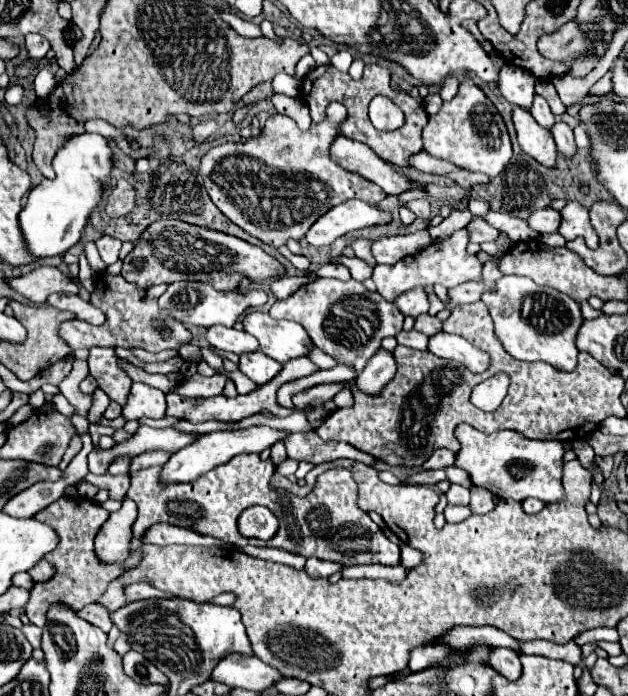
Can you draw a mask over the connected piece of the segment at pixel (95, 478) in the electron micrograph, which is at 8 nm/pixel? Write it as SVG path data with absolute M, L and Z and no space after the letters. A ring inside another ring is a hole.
M86 475L83 479L86 483L92 483L100 489L110 491L110 499L122 501L126 497L126 491L130 487L130 475Z

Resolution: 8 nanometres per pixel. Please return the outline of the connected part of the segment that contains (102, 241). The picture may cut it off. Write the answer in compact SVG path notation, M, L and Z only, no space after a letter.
M102 235L98 241L98 251L100 251L100 257L106 265L112 265L114 261L118 261L118 253L120 253L120 247L122 247L122 241L116 239L116 237L110 237L110 235Z

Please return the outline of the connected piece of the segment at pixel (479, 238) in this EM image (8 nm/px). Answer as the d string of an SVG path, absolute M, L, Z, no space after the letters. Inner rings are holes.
M476 217L468 223L466 227L470 231L470 241L476 241L476 243L484 243L484 241L496 241L500 231L496 231L494 227L490 227L486 221L482 221L482 217Z

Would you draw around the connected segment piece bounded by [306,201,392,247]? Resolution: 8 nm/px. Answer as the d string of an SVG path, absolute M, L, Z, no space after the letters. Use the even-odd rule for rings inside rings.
M346 201L344 205L336 205L328 213L324 213L324 217L320 217L310 227L306 239L314 247L324 247L332 245L338 237L350 231L386 225L390 221L392 221L390 211L382 211L380 207L364 201Z

